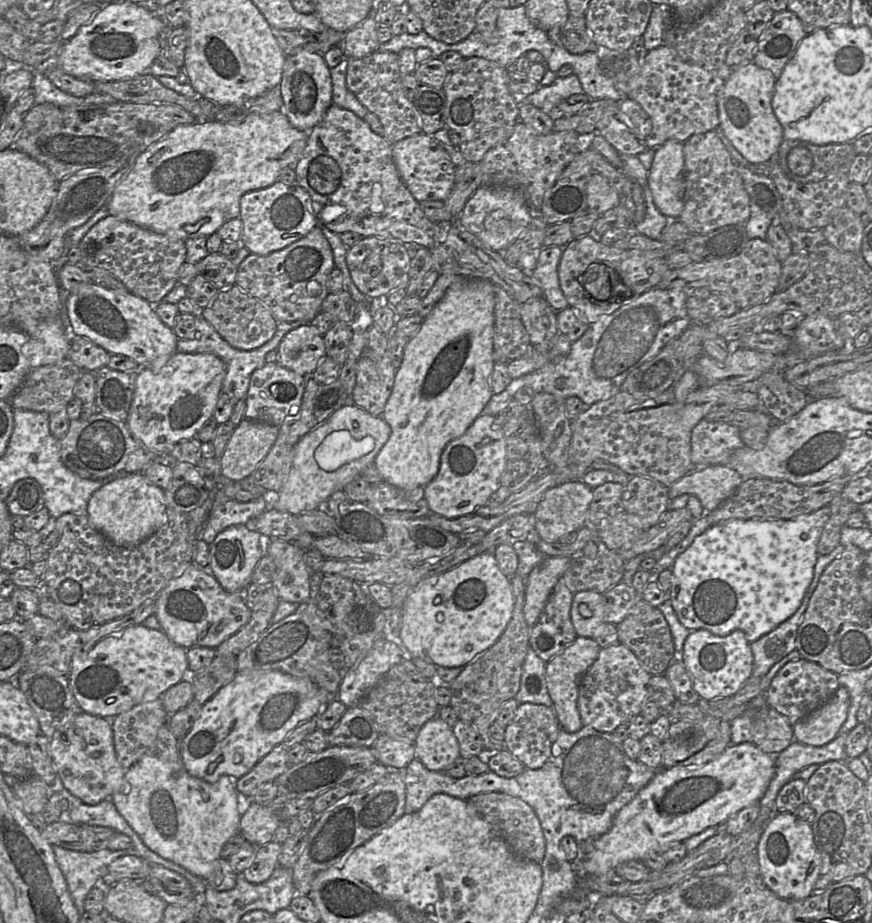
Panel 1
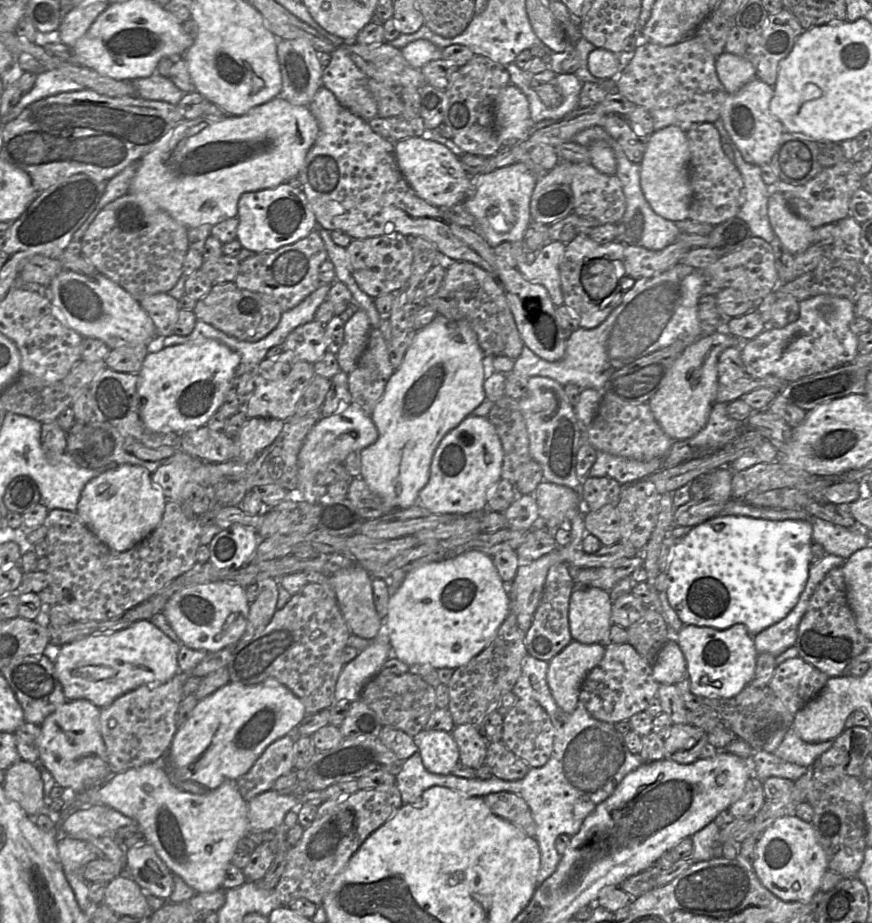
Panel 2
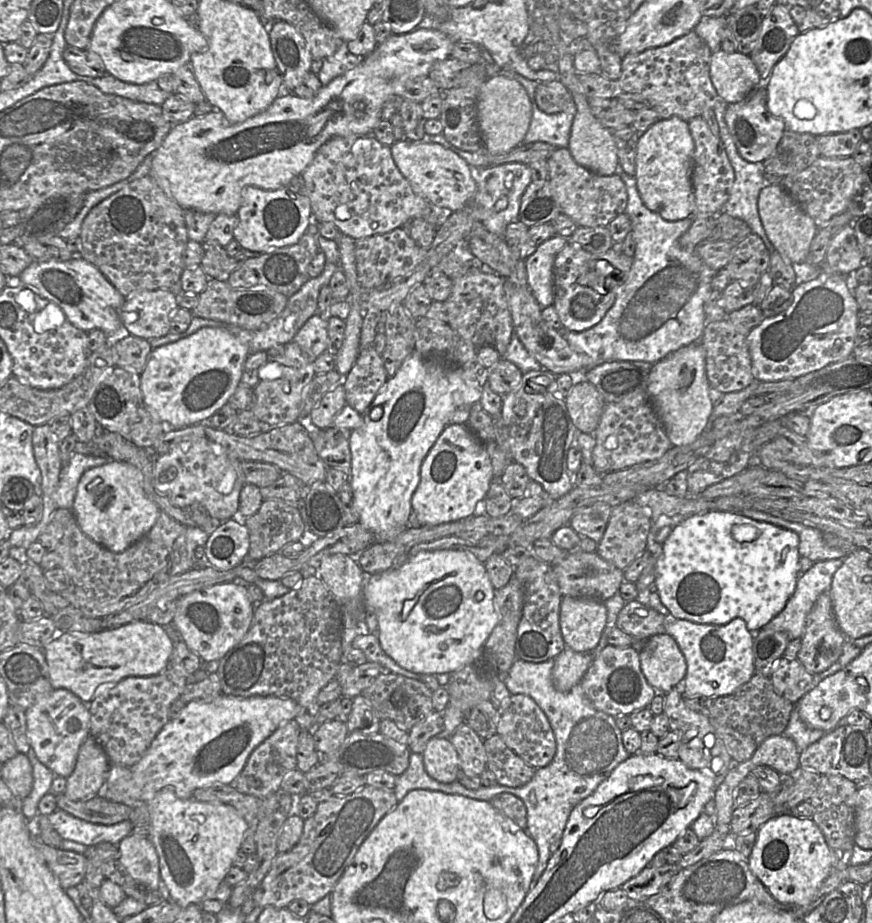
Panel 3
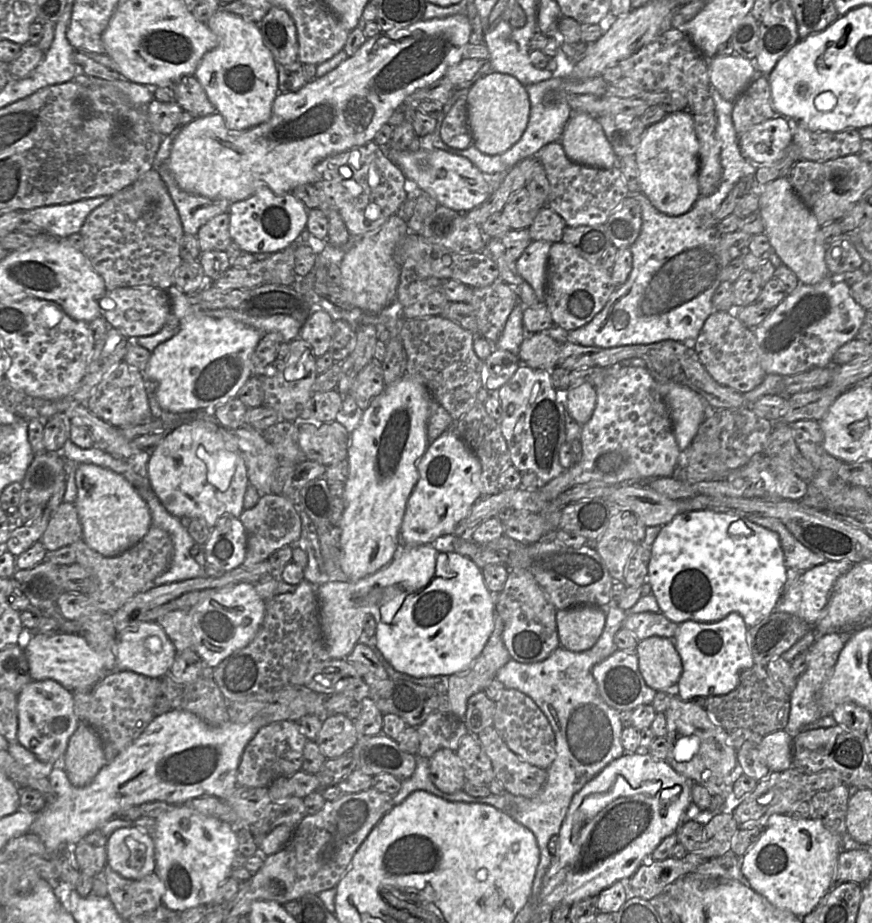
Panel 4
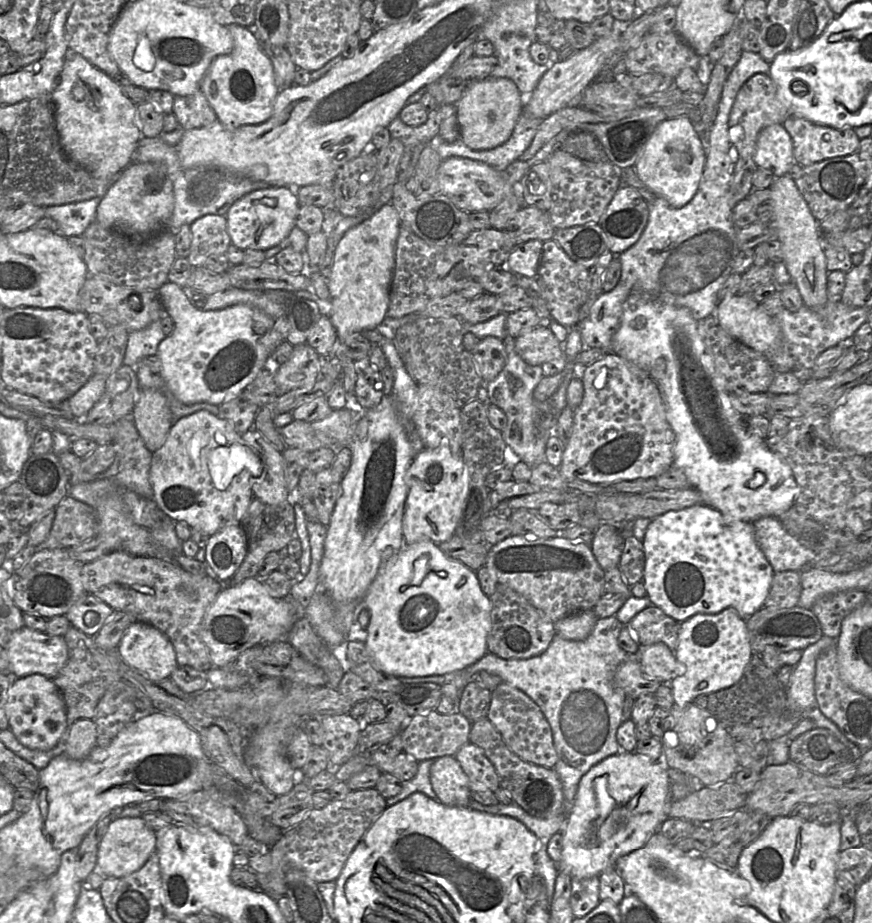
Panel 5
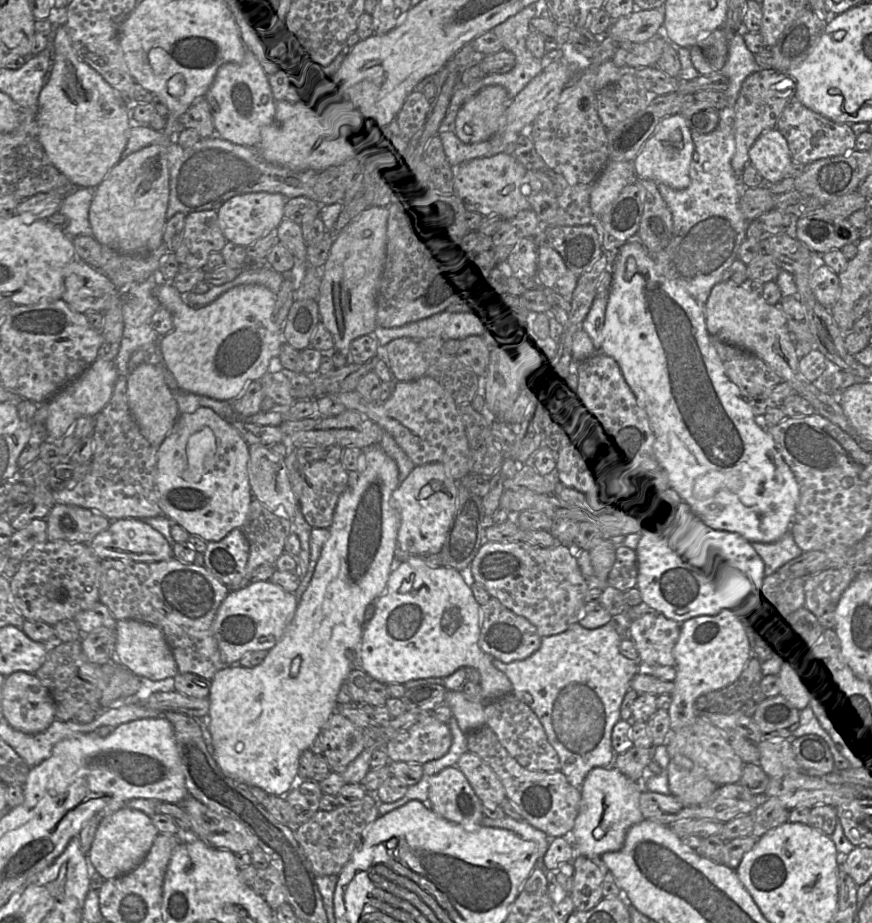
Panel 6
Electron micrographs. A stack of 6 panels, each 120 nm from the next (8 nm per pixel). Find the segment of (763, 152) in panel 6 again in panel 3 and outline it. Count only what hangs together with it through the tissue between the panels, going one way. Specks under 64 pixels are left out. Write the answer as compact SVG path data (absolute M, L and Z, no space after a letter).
M761 84L758 91L751 93L745 100L727 105L725 120L736 148L748 162L763 162L768 159L779 144L786 125L780 118L774 117L767 109L767 91Z

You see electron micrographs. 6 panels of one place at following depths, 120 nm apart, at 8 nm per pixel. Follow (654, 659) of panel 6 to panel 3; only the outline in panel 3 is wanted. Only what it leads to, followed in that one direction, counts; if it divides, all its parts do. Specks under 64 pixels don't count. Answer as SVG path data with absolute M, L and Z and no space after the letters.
M634 600L626 603L620 611L617 627L630 634L634 641L646 641L665 633L664 618L657 610Z

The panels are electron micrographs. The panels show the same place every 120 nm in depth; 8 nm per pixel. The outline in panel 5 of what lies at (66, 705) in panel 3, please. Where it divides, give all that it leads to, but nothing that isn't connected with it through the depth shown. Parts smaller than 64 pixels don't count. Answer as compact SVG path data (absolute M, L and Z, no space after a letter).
M32 674L12 679L5 705L9 729L25 747L47 751L63 739L67 729L67 711L64 698L52 679Z

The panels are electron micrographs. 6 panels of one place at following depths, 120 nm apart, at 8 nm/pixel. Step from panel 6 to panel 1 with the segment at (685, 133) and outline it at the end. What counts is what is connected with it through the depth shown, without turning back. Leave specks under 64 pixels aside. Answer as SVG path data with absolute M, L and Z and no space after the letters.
M669 139L656 148L648 184L659 211L678 219L684 207L683 143Z

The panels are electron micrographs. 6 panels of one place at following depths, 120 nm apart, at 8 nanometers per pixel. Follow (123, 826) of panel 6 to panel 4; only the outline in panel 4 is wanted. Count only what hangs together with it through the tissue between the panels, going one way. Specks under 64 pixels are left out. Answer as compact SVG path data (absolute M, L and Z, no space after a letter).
M123 827L107 837L107 865L126 879L141 879L156 869L153 837L139 827Z

